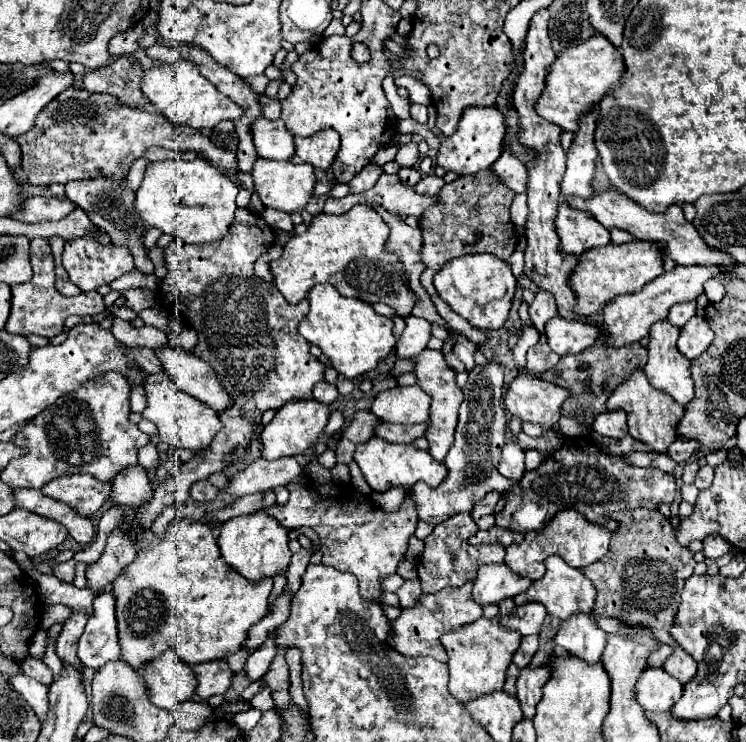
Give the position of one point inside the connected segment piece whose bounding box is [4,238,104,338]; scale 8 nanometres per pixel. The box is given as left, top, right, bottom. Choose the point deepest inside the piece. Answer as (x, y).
(38, 308)

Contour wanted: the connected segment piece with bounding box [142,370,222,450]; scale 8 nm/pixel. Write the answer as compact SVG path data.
M164 370L158 374L146 376L144 388L146 388L146 396L148 396L148 406L142 412L142 416L156 424L158 436L162 442L166 442L172 448L190 448L190 450L202 450L202 448L210 446L212 438L222 428L222 422L220 422L216 410L212 410L208 404L196 400L194 396L186 394L184 390L176 388L176 384L172 384L172 378Z

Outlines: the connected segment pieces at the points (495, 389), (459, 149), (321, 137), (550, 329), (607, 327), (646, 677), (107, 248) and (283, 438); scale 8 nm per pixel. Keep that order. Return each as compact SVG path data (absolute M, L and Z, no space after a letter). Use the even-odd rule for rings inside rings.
M490 362L488 366L476 366L464 390L464 402L460 406L460 418L456 426L456 442L444 460L448 468L448 476L440 486L428 488L424 482L416 482L408 492L416 504L418 518L430 524L442 524L454 514L472 512L472 508L492 490L506 492L512 486L512 480L498 474L496 466L500 462L500 452L506 444L506 416L502 410L502 386L504 374L502 366Z
M496 106L466 108L464 116L460 118L458 130L452 136L442 138L436 162L444 170L450 170L450 172L456 172L456 174L476 174L484 168L490 168L500 158L504 134L506 134L504 116Z
M322 130L308 138L296 136L294 144L296 144L296 152L290 158L292 162L306 162L306 164L312 164L314 168L328 170L338 152L340 136L334 130Z
M554 316L544 330L548 338L548 346L560 354L578 354L586 348L590 348L598 340L598 328L588 322L568 320L562 316Z
M676 266L676 270L672 272L664 272L662 276L658 276L656 280L648 282L640 292L628 294L628 296L618 296L616 300L612 300L610 304L604 306L604 320L602 320L602 328L604 328L604 338L602 342L606 346L624 346L630 342L638 342L648 334L648 328L658 322L664 320L668 316L668 310L684 300L694 300L700 292L706 280L716 278L720 274L718 268L706 268L706 266L690 266L690 268L682 268Z
M646 668L636 682L636 702L650 714L668 712L680 700L682 690L682 684L664 668Z
M96 228L94 232L88 232L80 238L72 238L66 240L64 244L64 252L62 252L62 264L70 276L70 282L74 282L80 290L96 290L102 284L110 284L116 278L120 278L122 274L132 272L134 266L134 256L132 252L128 252L128 248L118 246L118 244L102 244L100 242L100 228Z
M290 400L284 404L276 414L274 420L264 428L262 432L262 444L264 444L264 458L266 460L278 460L282 456L296 456L306 452L316 444L316 438L322 434L322 428L326 426L328 418L332 414L332 406L318 402L318 400Z

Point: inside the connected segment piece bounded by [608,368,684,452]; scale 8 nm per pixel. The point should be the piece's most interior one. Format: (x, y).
(652, 416)

